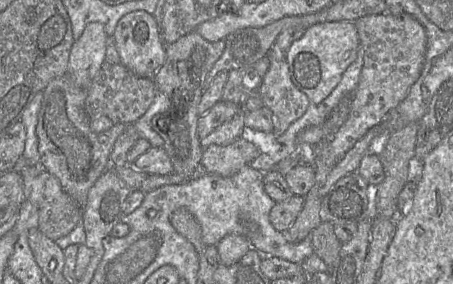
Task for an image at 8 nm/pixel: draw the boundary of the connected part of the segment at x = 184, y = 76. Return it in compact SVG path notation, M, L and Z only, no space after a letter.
M195 31L165 46L165 63L159 68L153 79L156 88L171 100L171 107L166 112L154 115L151 125L164 140L163 149L172 162L173 173L206 174L200 168L203 148L197 134L199 118L197 108L203 93L205 79L223 54L224 49L224 40L209 42Z

